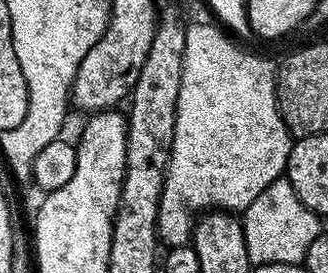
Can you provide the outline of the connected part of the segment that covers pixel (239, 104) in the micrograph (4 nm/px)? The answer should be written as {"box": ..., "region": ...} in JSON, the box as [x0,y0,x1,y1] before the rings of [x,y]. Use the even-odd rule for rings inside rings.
{"box":[157,23,294,248],"region":[[[190,23],[185,29],[183,78],[181,79],[179,98],[177,99],[173,148],[169,152],[169,164],[165,168],[165,181],[161,187],[161,197],[157,203],[157,239],[162,245],[169,248],[180,248],[190,243],[195,217],[198,214],[204,214],[210,210],[228,210],[230,213],[237,214],[247,206],[251,206],[251,202],[255,202],[255,198],[259,198],[259,194],[263,194],[263,190],[267,190],[267,186],[271,186],[271,182],[282,179],[285,167],[289,161],[289,155],[293,149],[294,137],[289,135],[287,126],[281,117],[281,112],[277,108],[275,64],[272,64],[269,60],[264,60],[261,56],[256,56],[253,52],[244,52],[239,45],[232,44],[224,36],[223,33],[225,32],[216,23],[213,24]]]}

